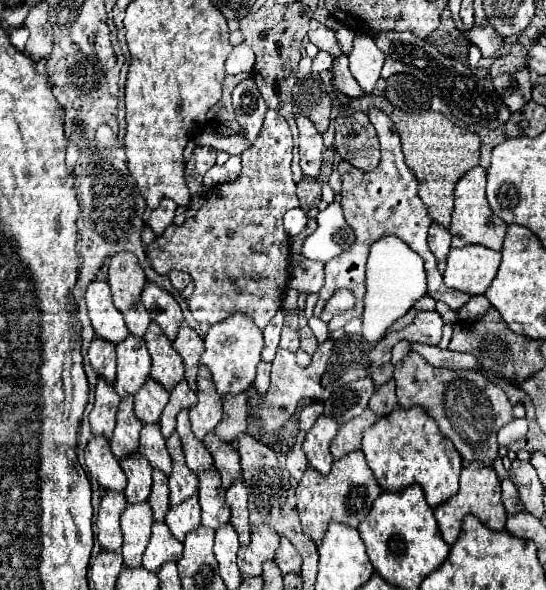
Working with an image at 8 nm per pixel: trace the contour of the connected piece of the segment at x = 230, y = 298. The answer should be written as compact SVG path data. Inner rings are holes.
M267 110L259 138L241 154L243 170L239 178L215 186L193 218L187 218L183 226L171 224L163 236L155 238L155 242L145 248L157 274L183 270L193 278L195 292L189 298L189 310L199 324L217 324L229 318L233 312L243 312L259 330L263 330L281 308L289 282L289 236L283 228L283 214L289 208L299 206L295 182L291 178L291 150L293 136L287 120L277 110Z

